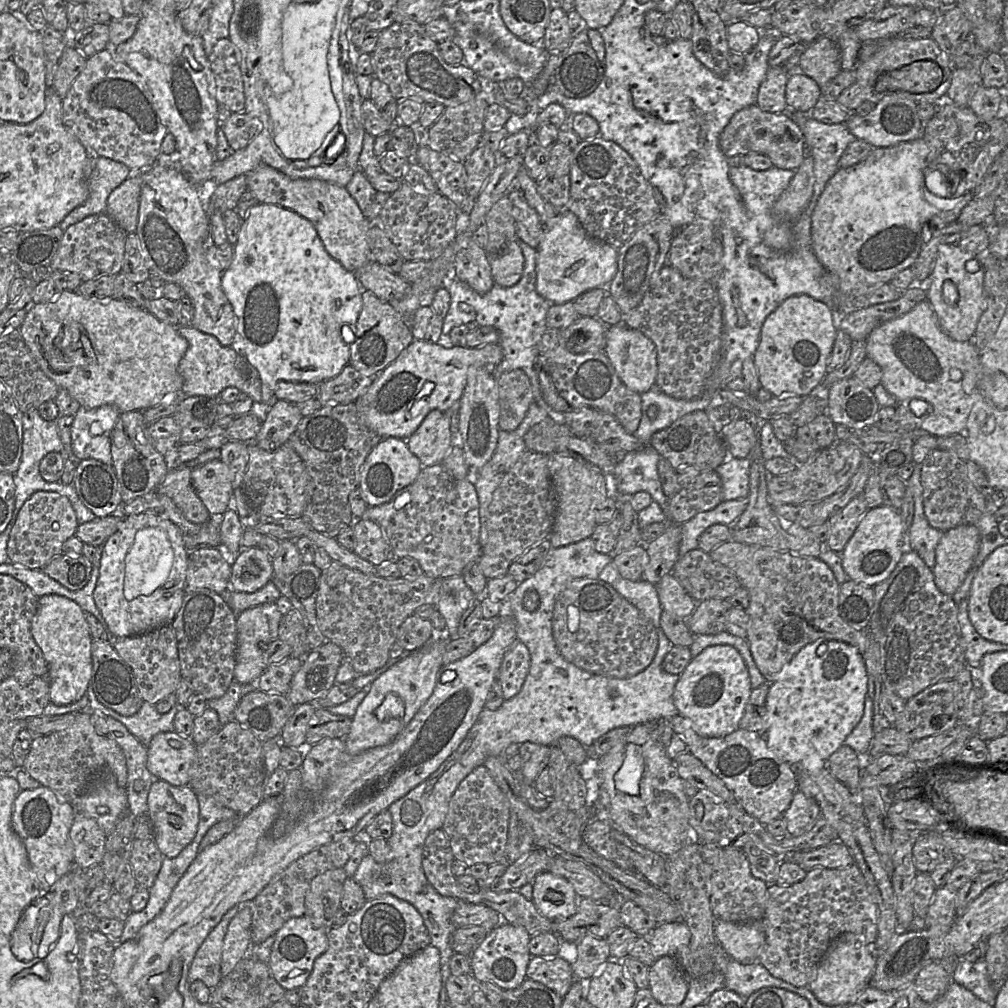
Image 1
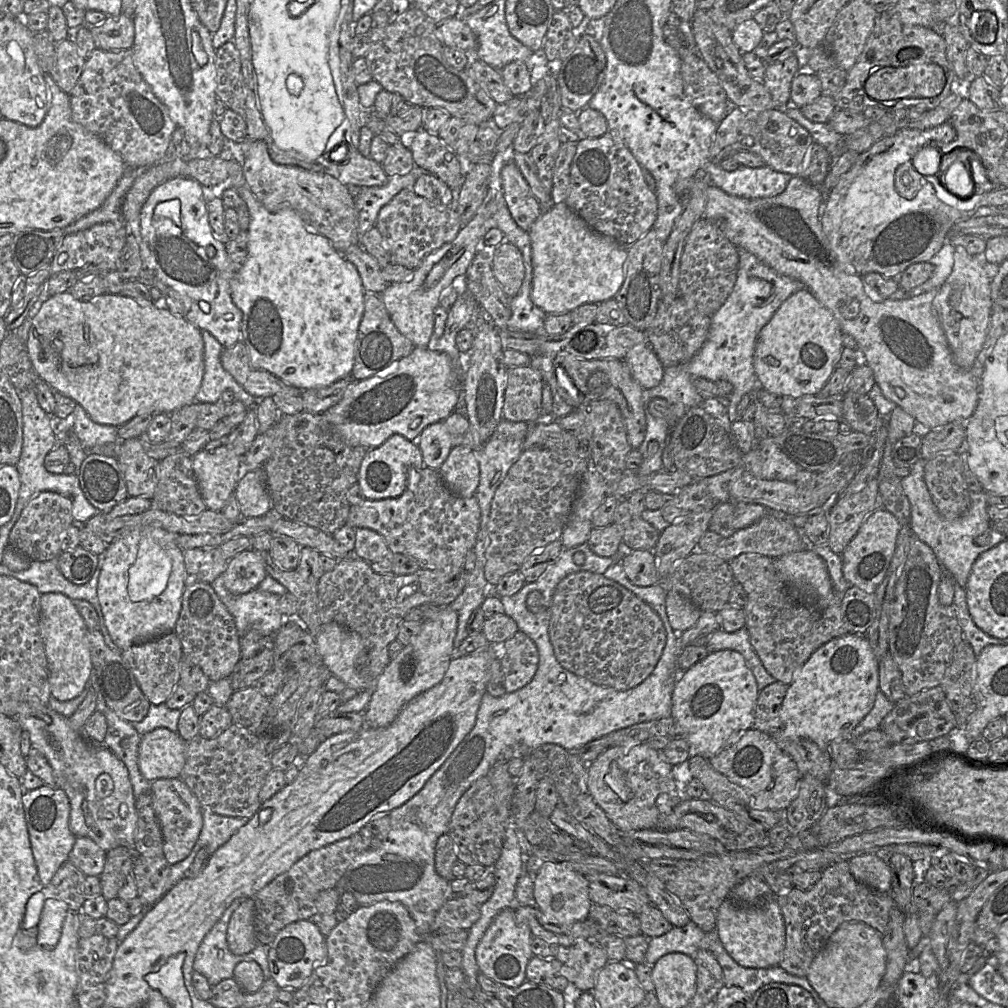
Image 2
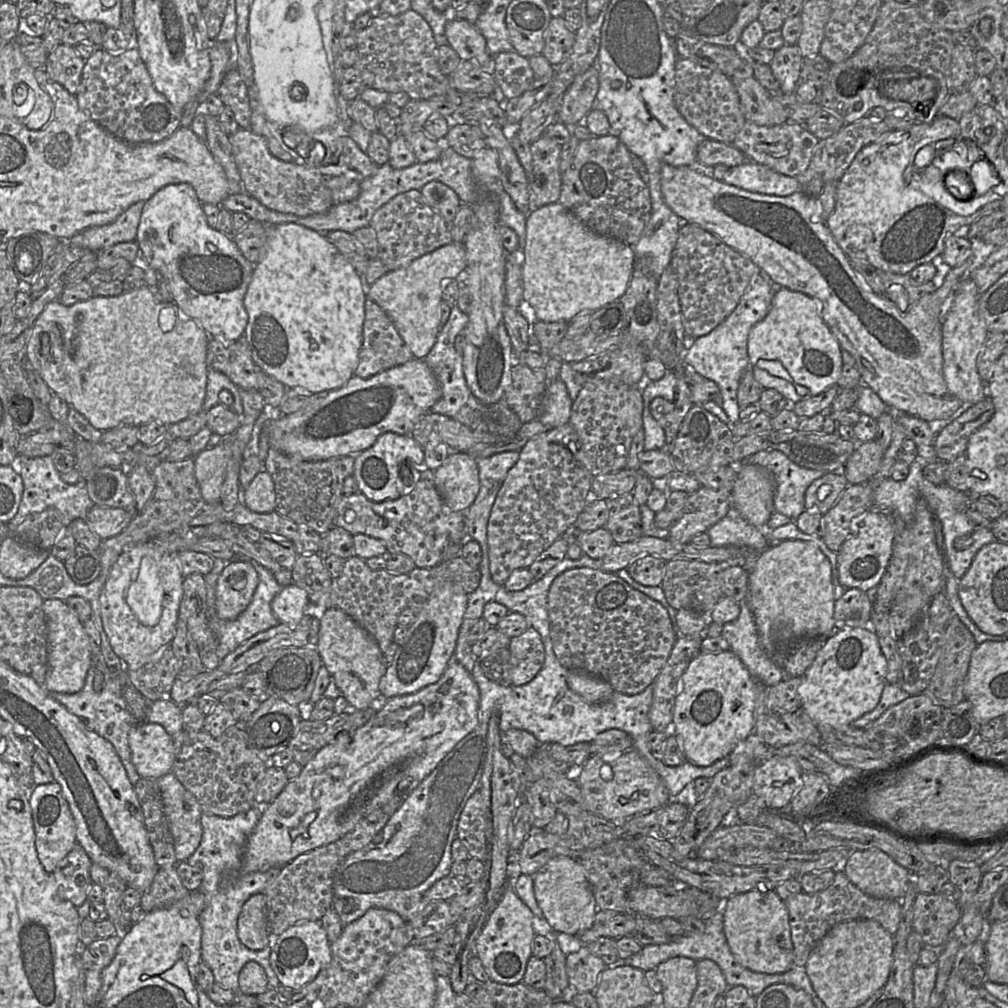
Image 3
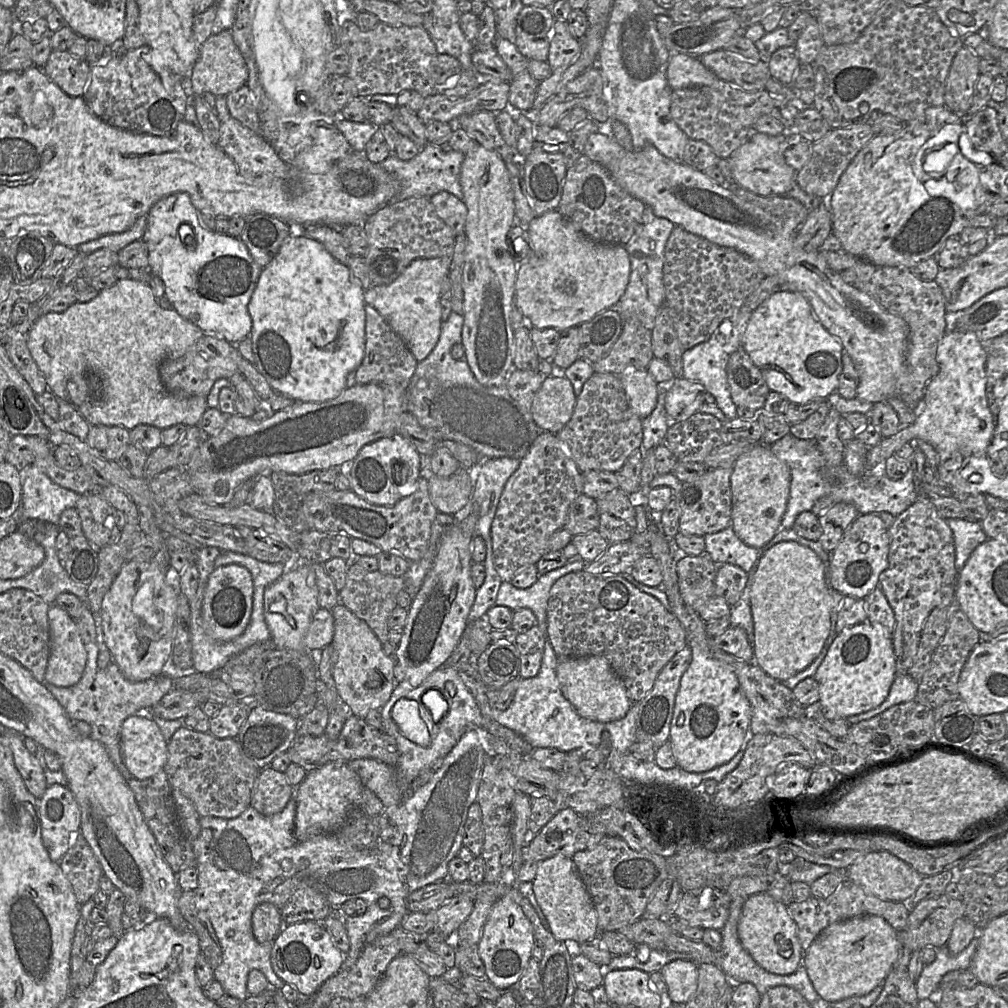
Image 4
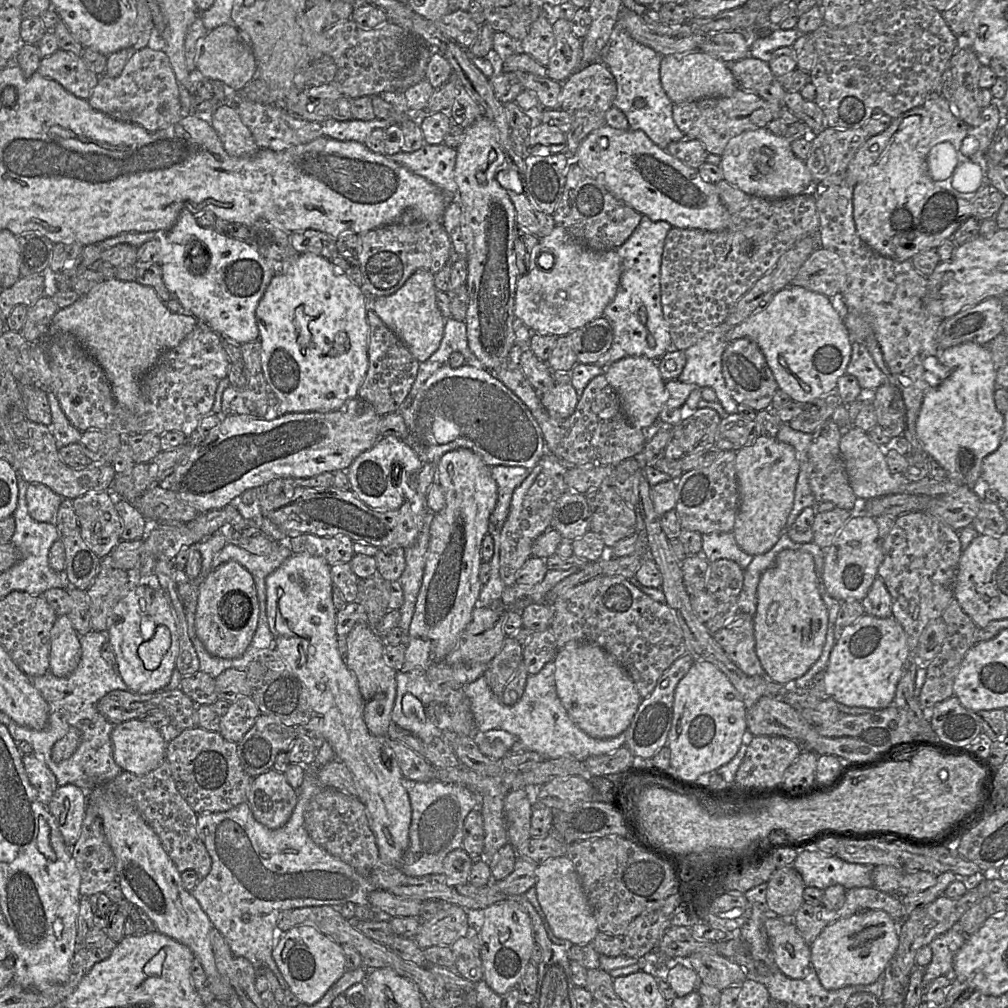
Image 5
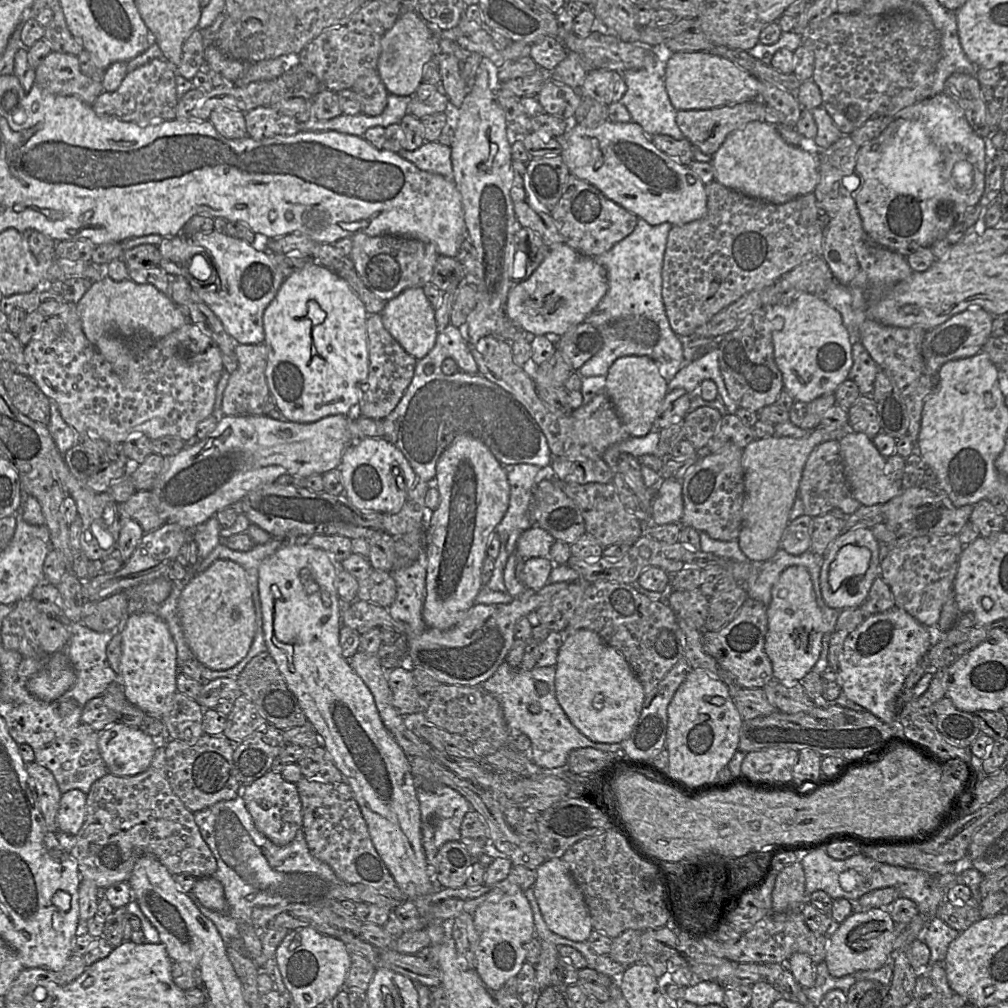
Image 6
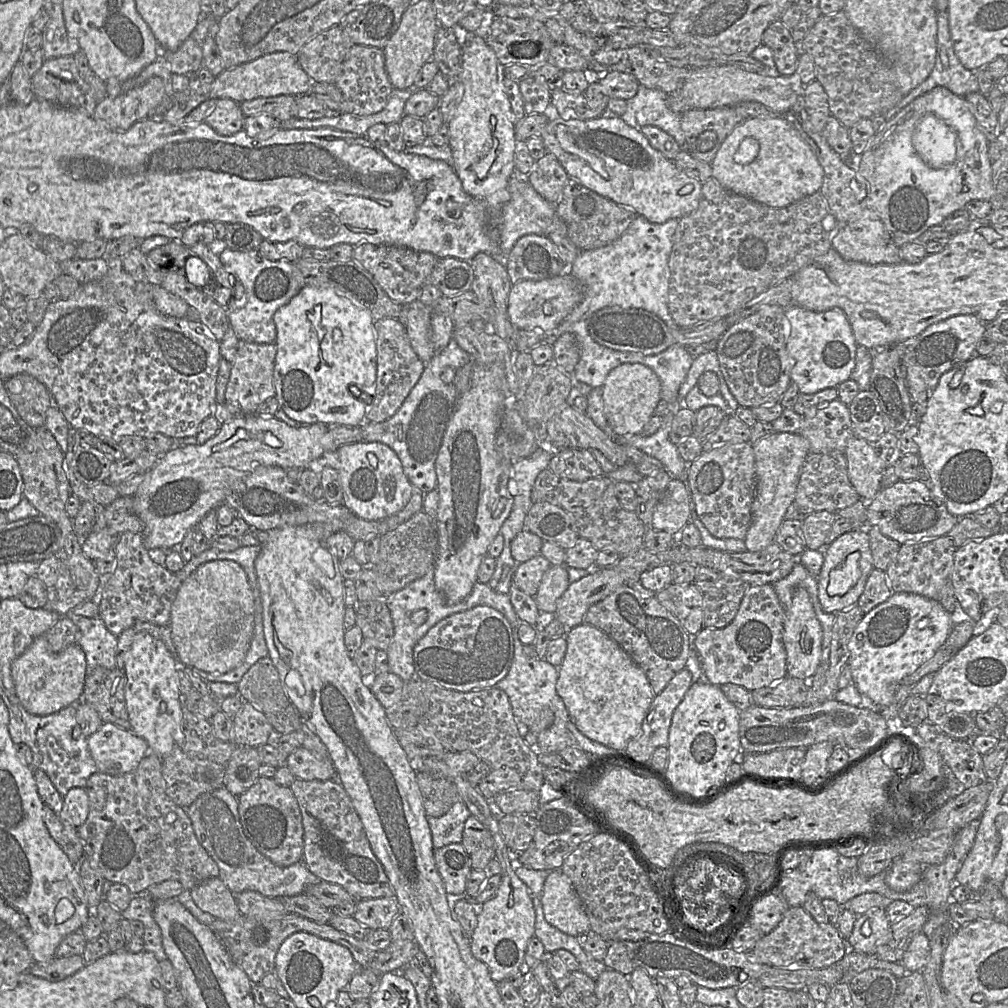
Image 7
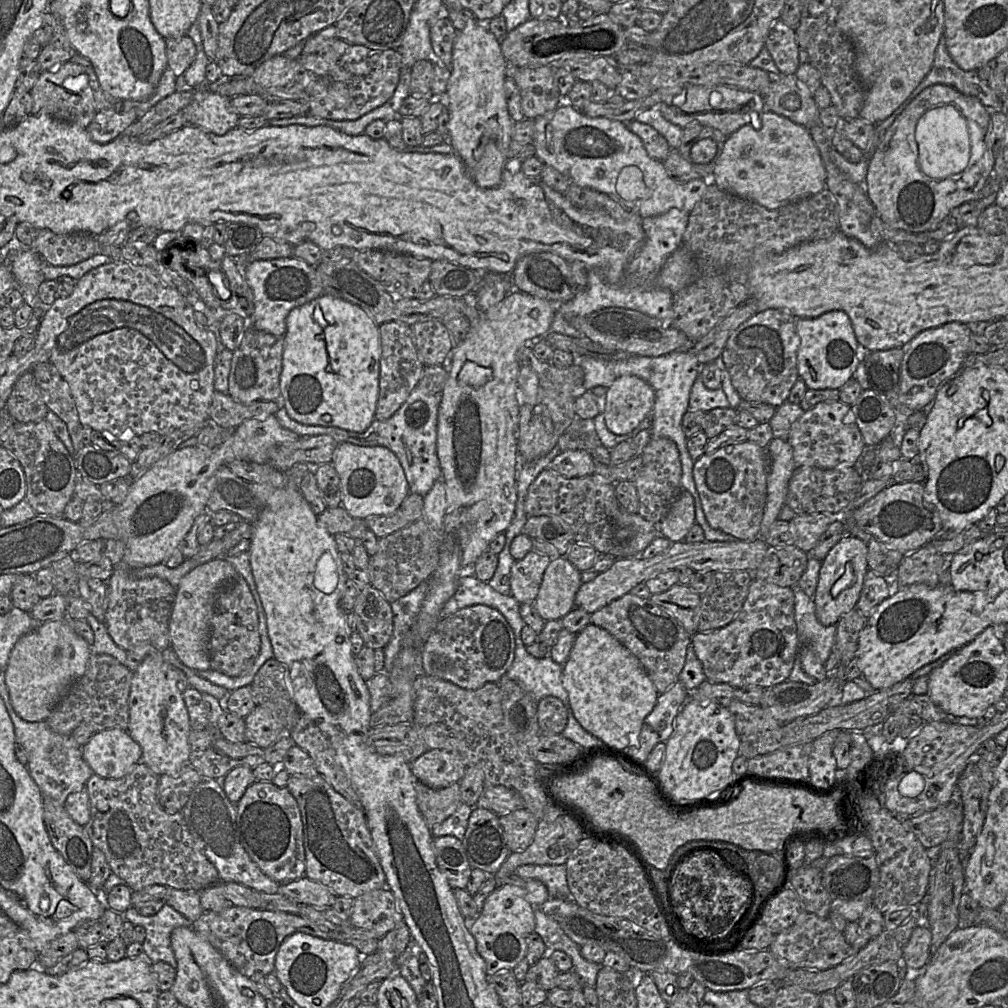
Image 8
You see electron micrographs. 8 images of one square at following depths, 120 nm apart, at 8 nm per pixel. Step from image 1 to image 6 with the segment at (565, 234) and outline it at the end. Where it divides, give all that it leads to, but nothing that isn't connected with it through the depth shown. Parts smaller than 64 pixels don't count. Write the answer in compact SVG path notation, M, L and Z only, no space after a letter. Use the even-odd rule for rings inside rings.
M564 242L553 243L533 273L512 286L505 304L505 314L530 335L560 337L586 319L607 289L606 270L594 257L581 254Z

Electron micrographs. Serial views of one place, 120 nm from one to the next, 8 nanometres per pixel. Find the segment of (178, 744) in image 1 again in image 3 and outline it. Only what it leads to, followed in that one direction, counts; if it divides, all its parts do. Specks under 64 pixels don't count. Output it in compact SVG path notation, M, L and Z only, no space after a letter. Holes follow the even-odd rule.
M137 722L128 735L132 763L141 778L158 780L171 772L173 737L158 723Z

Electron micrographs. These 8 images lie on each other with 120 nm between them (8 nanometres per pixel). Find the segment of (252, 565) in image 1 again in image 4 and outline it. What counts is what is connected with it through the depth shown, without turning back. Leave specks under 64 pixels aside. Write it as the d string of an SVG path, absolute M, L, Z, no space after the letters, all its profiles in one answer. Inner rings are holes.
M229 564L213 570L203 596L203 626L208 635L217 641L228 642L239 637L246 629L253 608L253 580L242 566Z

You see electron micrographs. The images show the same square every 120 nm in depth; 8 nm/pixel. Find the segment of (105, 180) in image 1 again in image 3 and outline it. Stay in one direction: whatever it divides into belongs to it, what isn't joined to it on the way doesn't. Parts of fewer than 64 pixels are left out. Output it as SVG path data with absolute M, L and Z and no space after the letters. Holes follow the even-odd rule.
M138 201L132 204L109 224L86 228L70 239L62 241L69 242L69 246L84 248L91 252L102 251L118 243L135 241L144 203Z

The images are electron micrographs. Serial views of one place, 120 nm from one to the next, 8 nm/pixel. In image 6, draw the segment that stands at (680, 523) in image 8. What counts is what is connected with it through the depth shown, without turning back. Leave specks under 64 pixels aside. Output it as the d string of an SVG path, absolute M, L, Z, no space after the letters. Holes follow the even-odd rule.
M663 479L652 502L650 524L679 523L683 515L682 481Z

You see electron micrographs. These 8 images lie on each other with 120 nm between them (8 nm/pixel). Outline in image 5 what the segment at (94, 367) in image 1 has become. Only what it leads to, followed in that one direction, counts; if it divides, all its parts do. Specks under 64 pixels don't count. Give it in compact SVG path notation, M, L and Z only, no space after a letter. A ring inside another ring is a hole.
M104 279L53 317L50 335L68 333L103 369L116 403L133 413L145 412L140 384L158 357L179 343L198 324L193 315L171 312L151 286Z

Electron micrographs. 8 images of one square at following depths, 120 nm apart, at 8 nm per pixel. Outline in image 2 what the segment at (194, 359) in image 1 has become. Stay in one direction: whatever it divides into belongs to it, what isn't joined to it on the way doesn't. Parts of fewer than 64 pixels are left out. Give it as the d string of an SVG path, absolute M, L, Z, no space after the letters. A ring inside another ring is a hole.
M203 330L201 333L204 342L204 374L195 401L197 403L220 403L221 393L231 390L235 399L241 401L247 408L255 406L258 400L246 392L223 368L221 363L223 346L208 331Z

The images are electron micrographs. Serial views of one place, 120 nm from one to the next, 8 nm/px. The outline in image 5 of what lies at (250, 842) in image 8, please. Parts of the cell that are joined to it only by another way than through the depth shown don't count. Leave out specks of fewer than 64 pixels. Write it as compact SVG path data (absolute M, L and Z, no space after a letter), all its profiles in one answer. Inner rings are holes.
M270 769L252 779L247 795L247 803L250 806L256 821L269 829L283 827L290 819L298 799L298 792L287 781L284 773Z

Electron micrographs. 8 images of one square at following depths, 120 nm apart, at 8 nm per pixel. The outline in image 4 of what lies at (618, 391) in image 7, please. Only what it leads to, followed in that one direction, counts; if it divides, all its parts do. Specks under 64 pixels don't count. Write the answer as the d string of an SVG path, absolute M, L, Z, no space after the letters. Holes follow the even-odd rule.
M626 368L619 377L632 410L641 419L647 417L656 406L657 382L647 369Z

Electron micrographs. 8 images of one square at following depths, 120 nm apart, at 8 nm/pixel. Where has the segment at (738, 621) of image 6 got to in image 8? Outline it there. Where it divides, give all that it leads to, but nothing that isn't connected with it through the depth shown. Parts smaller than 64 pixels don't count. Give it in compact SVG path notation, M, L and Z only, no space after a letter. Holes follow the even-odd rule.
M753 579L740 612L731 623L713 631L696 632L692 636L691 645L702 664L706 680L727 683L734 688L749 685L769 688L788 680L799 651L794 603L793 587L780 587L765 580Z

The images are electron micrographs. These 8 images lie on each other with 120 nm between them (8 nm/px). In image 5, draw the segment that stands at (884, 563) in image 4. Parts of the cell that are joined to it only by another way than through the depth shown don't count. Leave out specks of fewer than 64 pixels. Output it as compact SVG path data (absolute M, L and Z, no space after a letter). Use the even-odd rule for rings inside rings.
M863 513L852 515L834 543L825 550L822 580L830 596L840 602L864 599L878 577L878 568L884 559L882 542L873 517Z

